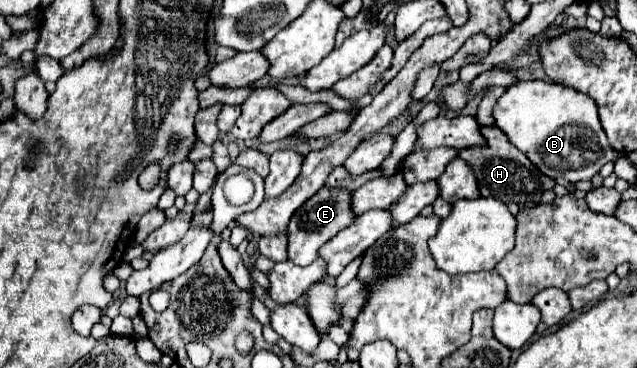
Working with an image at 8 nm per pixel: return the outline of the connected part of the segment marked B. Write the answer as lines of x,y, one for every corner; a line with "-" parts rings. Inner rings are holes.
548,80
518,82
506,88
506,94
494,106
494,118
496,126
510,138
510,142
514,142
514,146
522,150
526,156
530,156
530,160
542,170
542,174
552,178
562,176
568,182
590,180
606,162
614,162
614,158
618,158
618,152
610,148
604,128
600,124
598,104
584,92
578,92
570,86
560,86

